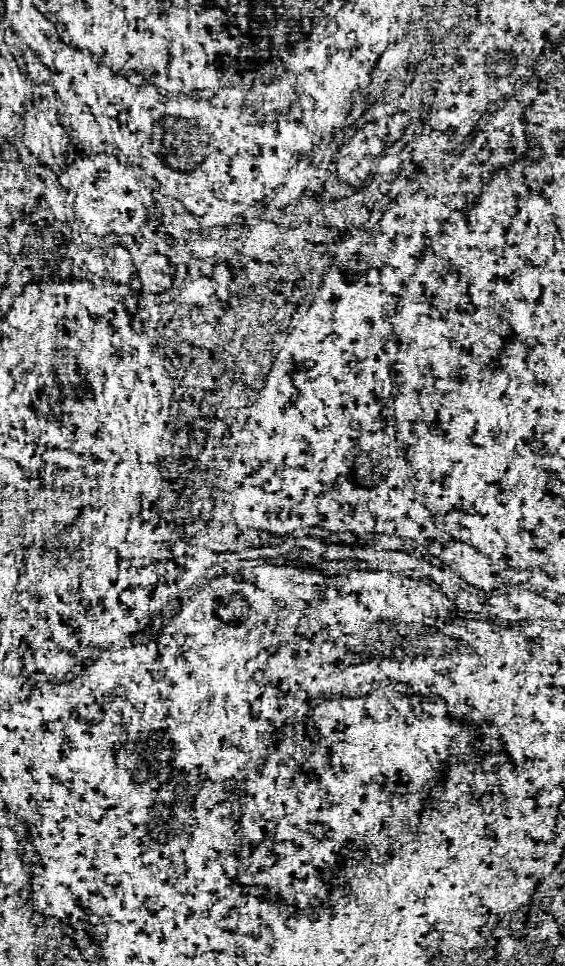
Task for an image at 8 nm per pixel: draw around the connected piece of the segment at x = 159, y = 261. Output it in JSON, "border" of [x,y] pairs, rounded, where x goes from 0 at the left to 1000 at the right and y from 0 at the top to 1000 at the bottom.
{"border":[[[265,263],[244,277],[244,288],[258,302],[287,304],[290,300],[297,300],[304,294],[304,286],[301,286],[301,275],[294,265]]]}

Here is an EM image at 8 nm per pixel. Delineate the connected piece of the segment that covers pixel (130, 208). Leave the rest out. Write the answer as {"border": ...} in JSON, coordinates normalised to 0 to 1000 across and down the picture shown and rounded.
{"border":[[[188,159],[142,161],[106,180],[103,186],[106,186],[106,195],[117,199],[131,215],[131,224],[145,228],[152,238],[166,244],[188,244],[195,240],[209,244],[241,242],[258,230],[258,215],[248,209],[241,197],[244,184],[227,172],[212,170],[198,161]]]}

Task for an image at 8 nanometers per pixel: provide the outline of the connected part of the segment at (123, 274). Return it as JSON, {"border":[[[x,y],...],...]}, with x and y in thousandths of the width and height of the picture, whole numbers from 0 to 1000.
{"border":[[[216,255],[195,257],[195,261],[188,263],[188,280],[191,280],[195,288],[205,294],[216,294],[216,292],[227,292],[230,290],[230,284],[237,280],[237,273],[234,273],[227,261]]]}

